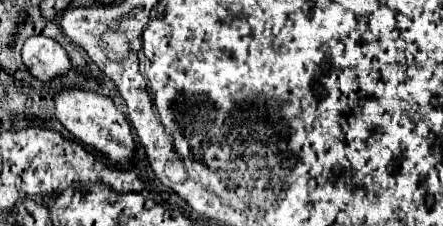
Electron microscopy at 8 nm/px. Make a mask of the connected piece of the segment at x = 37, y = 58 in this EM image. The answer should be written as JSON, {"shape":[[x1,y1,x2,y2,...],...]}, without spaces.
{"shape":[[31,36,23,46,23,64,29,74,41,84,49,84,59,76,65,76,73,70,71,58,65,48,45,36]]}

